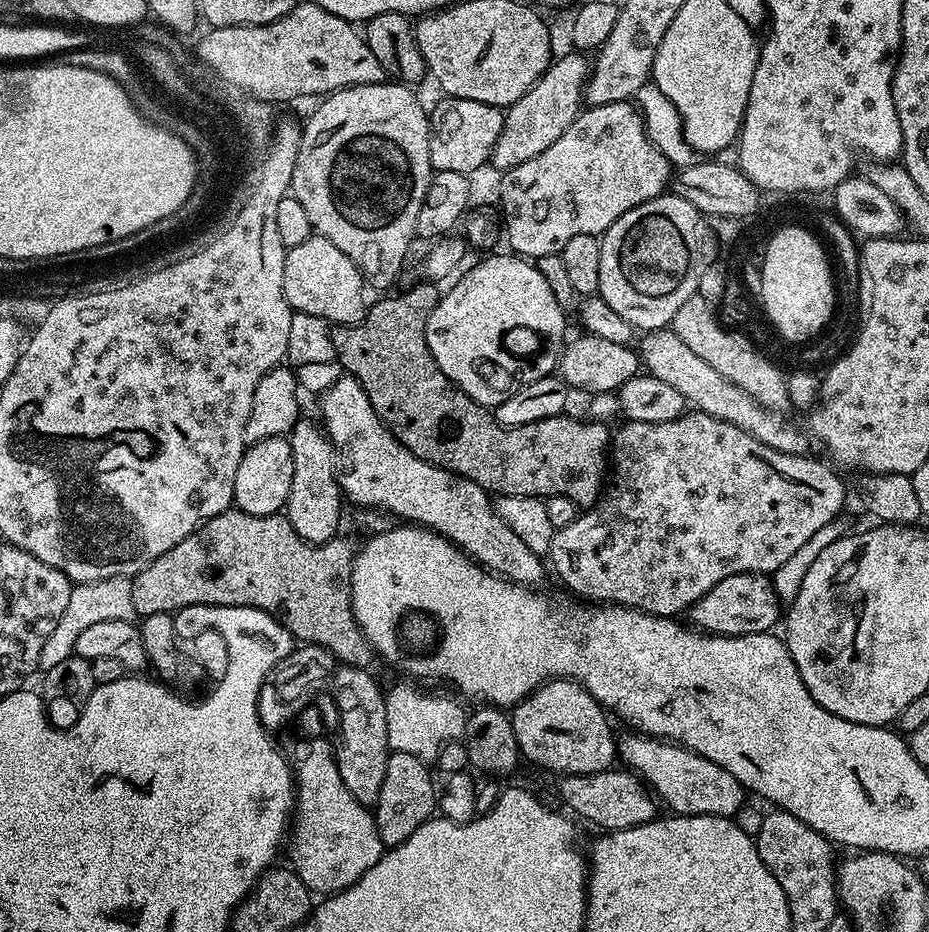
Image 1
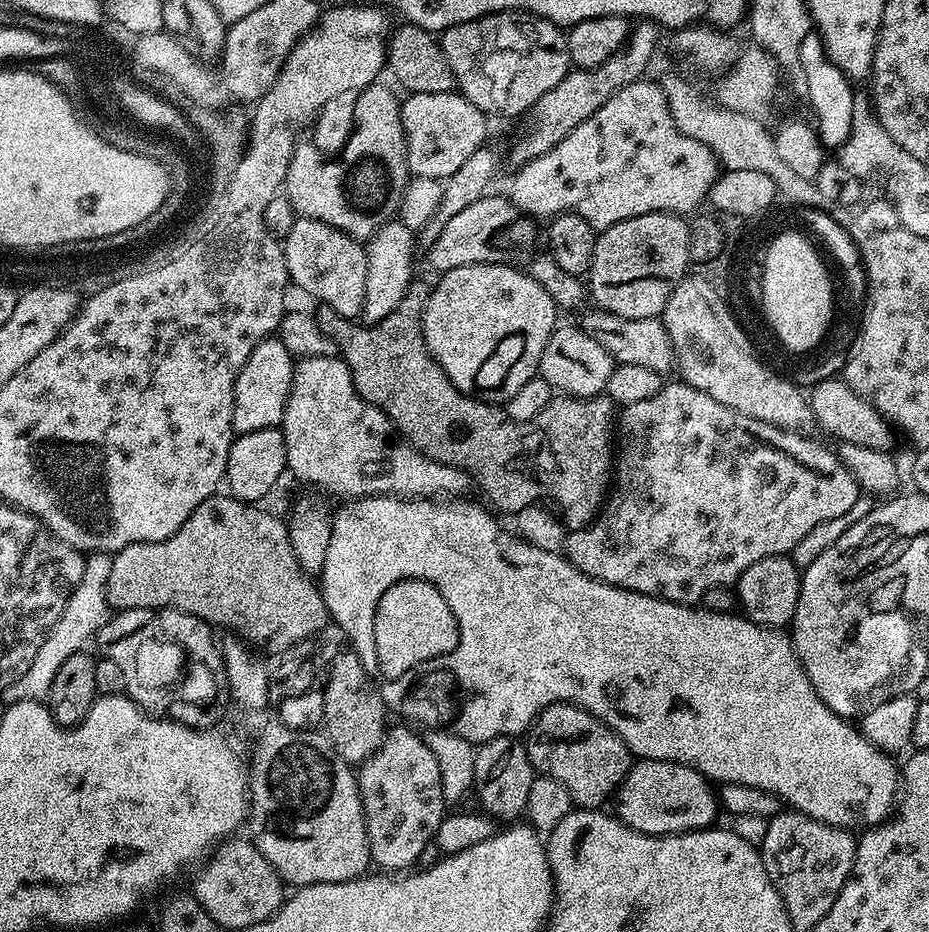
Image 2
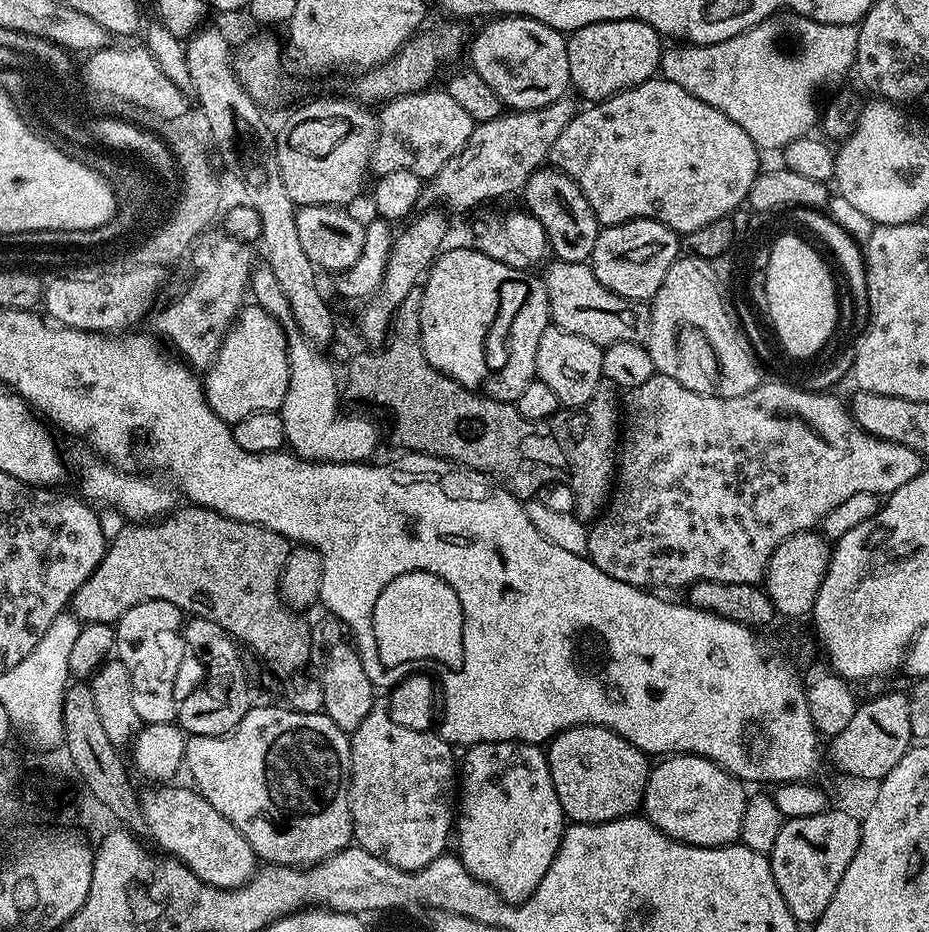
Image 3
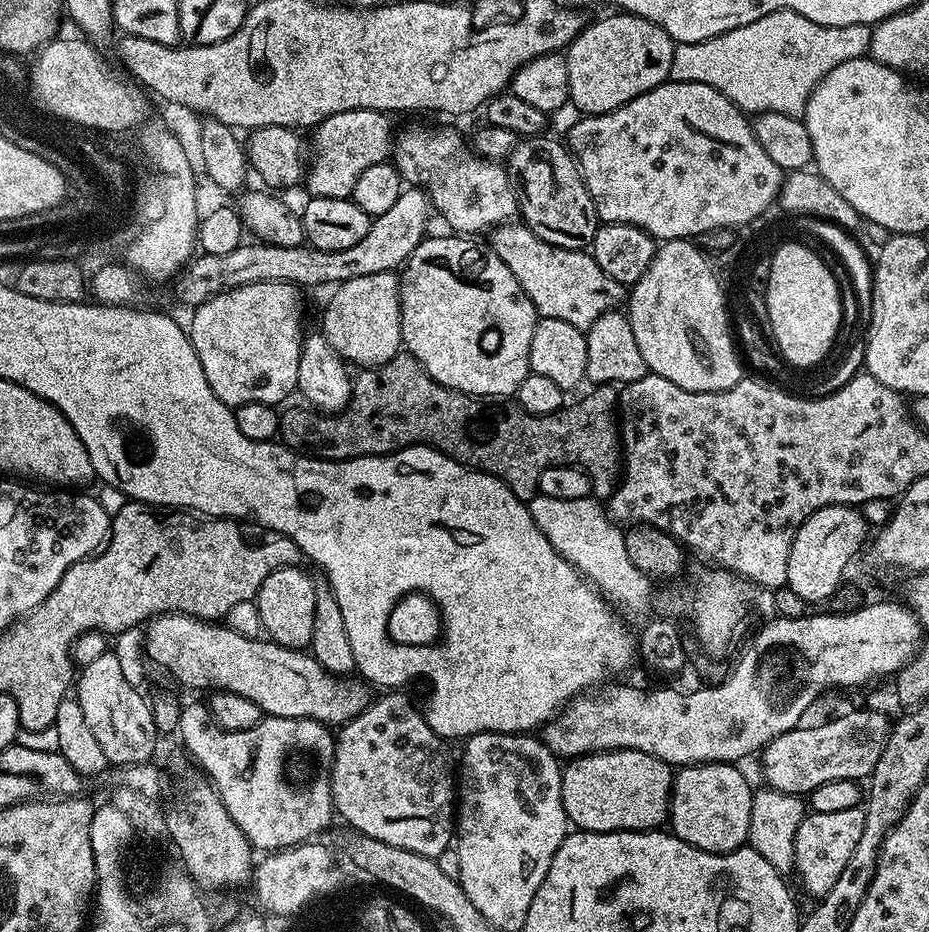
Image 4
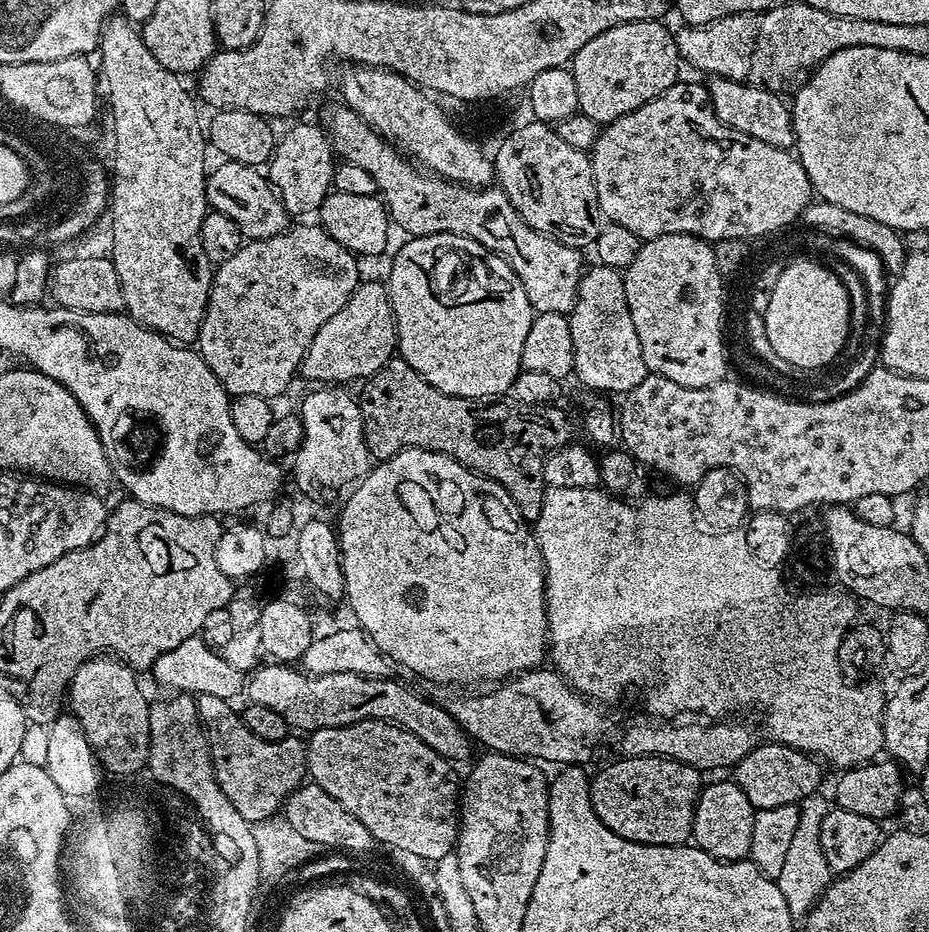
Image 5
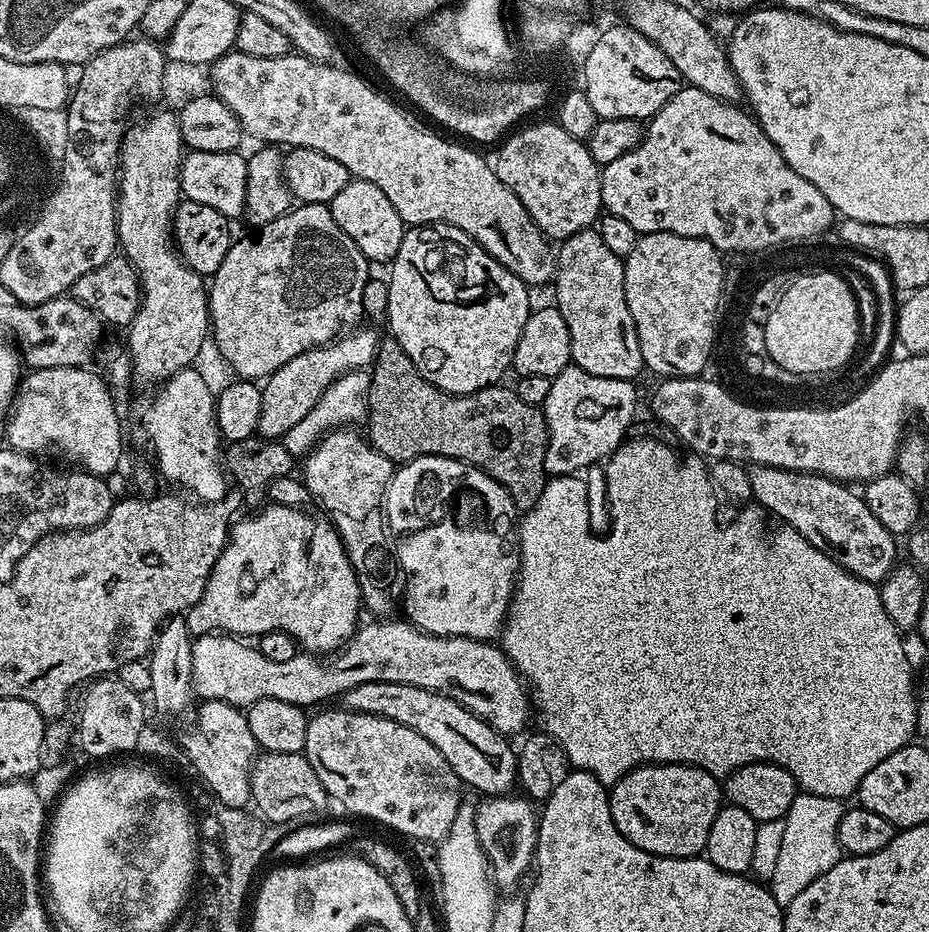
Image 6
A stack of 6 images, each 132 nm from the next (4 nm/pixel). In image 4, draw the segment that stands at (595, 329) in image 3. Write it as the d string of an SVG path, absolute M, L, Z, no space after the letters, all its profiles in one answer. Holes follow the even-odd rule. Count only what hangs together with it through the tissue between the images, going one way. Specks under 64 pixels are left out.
M523 222L498 224L491 229L490 247L518 278L522 290L543 318L558 318L587 330L602 314L619 309L626 300L625 285L607 276L596 259L578 248L547 244Z

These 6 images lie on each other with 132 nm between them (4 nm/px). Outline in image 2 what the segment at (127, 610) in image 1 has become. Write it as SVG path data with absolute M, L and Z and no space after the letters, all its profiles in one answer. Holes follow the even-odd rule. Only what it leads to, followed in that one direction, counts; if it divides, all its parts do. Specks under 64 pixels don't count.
M90 552L84 557L84 569L82 570L82 582L74 586L58 622L48 632L42 644L38 646L38 654L34 654L34 662L30 662L30 670L22 674L10 686L2 690L5 701L15 702L17 700L38 700L43 701L47 697L50 685L58 668L62 666L71 654L81 651L85 647L84 639L95 637L100 627L108 621L110 609L108 607L108 595L106 586L110 578L110 566L112 565L113 553Z

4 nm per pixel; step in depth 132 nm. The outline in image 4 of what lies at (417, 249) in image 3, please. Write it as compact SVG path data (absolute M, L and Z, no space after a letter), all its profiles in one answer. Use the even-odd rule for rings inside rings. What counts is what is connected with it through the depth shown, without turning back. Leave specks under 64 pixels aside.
M396 272L366 274L366 278L350 278L342 284L335 285L332 297L328 300L328 309L324 312L324 337L334 346L334 350L349 365L361 369L377 368L380 364L390 362L402 348L400 338L400 278Z

